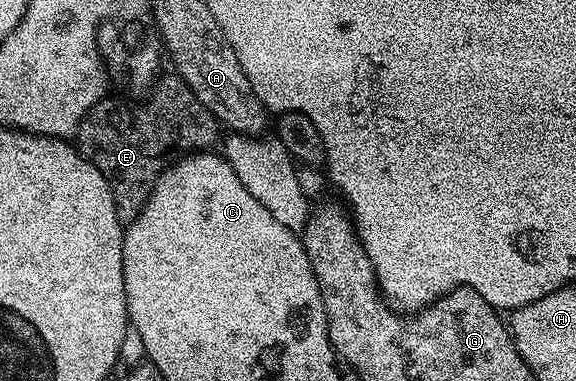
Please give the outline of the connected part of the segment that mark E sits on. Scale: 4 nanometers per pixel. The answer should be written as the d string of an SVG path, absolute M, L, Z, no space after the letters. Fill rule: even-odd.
M176 74L158 78L142 103L120 103L106 97L96 103L77 127L76 146L107 181L118 208L136 212L149 200L157 178L187 155L208 151L219 132L217 118L197 100Z

